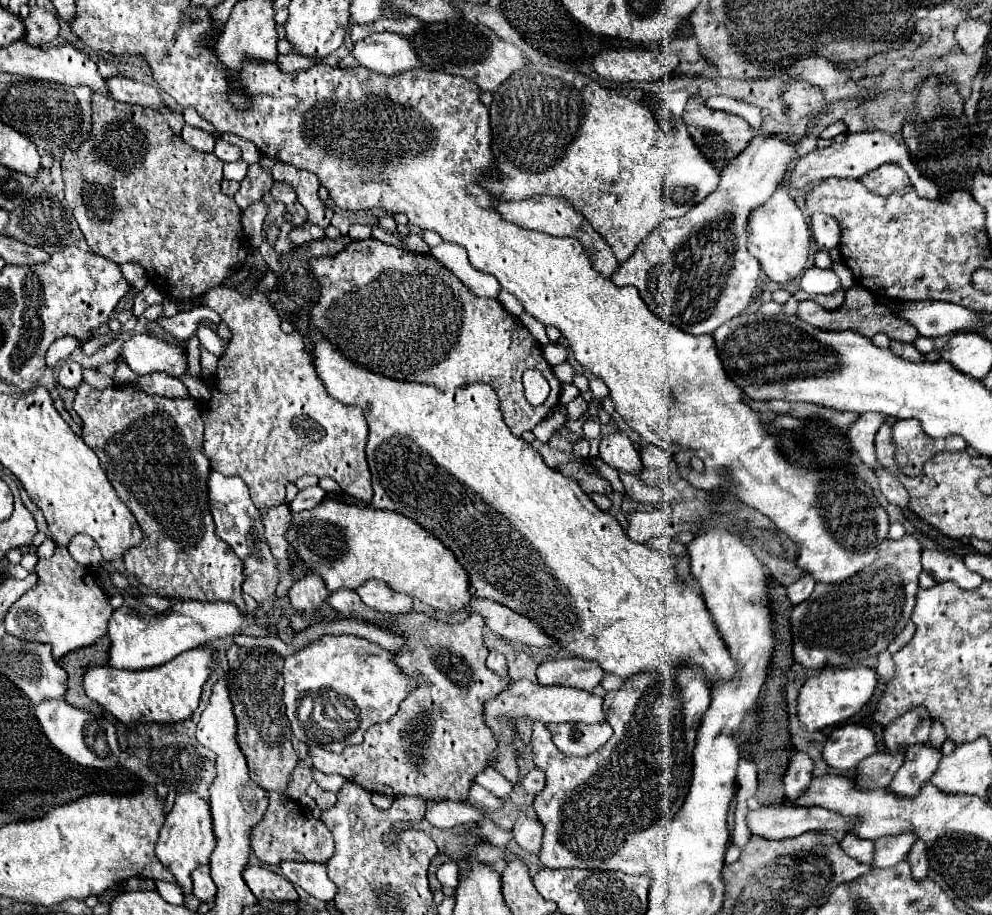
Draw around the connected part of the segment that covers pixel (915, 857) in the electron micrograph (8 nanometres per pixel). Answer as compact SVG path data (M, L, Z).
M916 840L912 850L908 852L908 862L912 866L912 876L914 878L924 878L928 872L928 858L926 858L926 844L922 840Z

